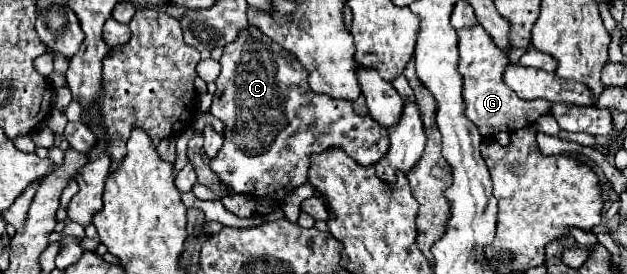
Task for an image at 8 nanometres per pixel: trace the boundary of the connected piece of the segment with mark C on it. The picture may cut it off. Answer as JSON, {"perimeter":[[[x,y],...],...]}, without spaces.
{"perimeter":[[[248,27],[246,33],[238,37],[238,41],[224,47],[220,65],[222,73],[216,79],[216,93],[210,113],[218,117],[226,129],[224,145],[210,161],[210,169],[222,179],[222,183],[228,185],[232,193],[252,195],[254,199],[268,197],[282,203],[296,187],[308,181],[312,155],[332,147],[344,149],[362,167],[376,165],[382,157],[386,157],[390,147],[386,129],[382,129],[368,115],[354,113],[352,101],[310,93],[310,89],[306,89],[306,69],[296,61],[296,57],[290,57],[290,53],[270,41],[262,31]]]}

